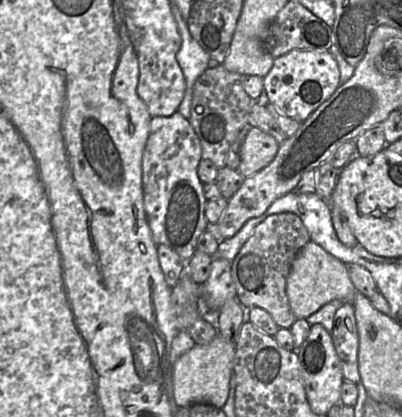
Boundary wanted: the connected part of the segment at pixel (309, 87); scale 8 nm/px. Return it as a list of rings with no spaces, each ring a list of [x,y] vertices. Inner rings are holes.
[[[291,50],[274,59],[263,82],[269,103],[282,114],[302,123],[340,86],[340,70],[328,50]]]

